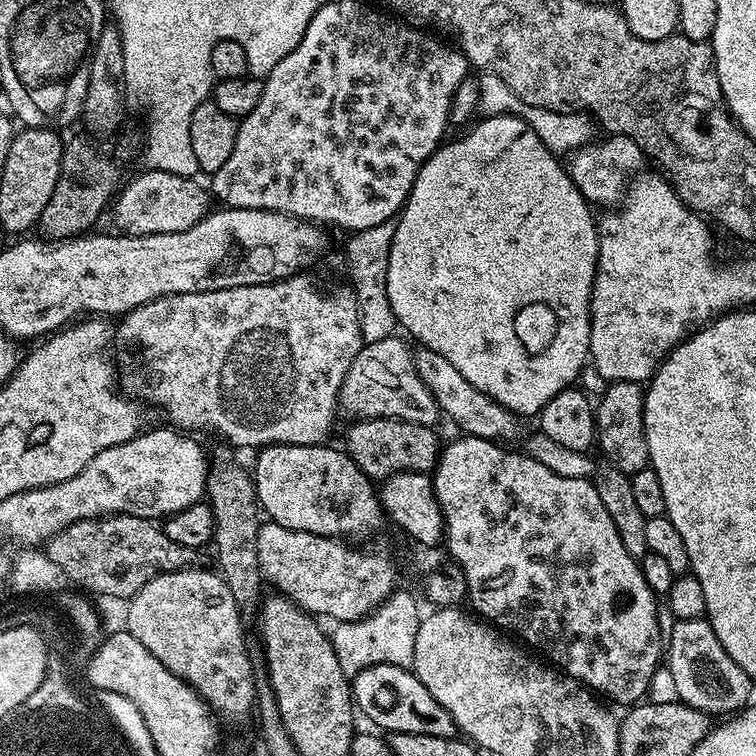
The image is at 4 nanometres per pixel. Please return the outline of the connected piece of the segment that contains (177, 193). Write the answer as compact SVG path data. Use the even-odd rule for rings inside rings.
M151 170L141 171L141 176L136 176L132 181L125 183L123 187L119 189L118 195L114 200L114 208L116 204L116 224L121 233L130 235L130 236L145 236L146 234L174 234L175 232L181 232L182 230L190 230L190 226L194 226L198 223L203 216L207 216L210 211L210 205L208 205L208 200L210 201L209 193L206 191L205 185L204 188L200 184L195 184L197 181L195 179L179 176L178 174L170 174L169 172L154 172Z

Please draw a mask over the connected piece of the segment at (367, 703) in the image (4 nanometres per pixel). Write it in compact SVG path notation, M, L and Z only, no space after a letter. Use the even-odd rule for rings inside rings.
M372 665L351 677L350 687L355 707L365 712L377 729L385 733L405 732L406 734L430 734L431 736L449 735L450 719L439 702L422 686L416 673L402 665Z

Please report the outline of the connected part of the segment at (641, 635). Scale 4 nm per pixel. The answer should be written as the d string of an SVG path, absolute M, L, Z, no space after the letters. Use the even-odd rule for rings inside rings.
M467 434L461 435L459 438L461 440L452 440L449 444L447 441L443 445L440 459L436 462L432 476L432 485L444 515L448 556L465 572L468 587L467 599L470 602L472 600L473 606L471 605L471 607L497 629L508 634L517 632L521 636L519 639L525 645L533 644L533 646L528 646L535 649L537 653L545 652L545 654L540 654L547 657L557 669L563 670L567 675L579 680L593 693L599 694L601 697L609 696L609 698L604 698L609 701L617 700L620 704L626 704L625 706L632 706L643 701L648 696L646 694L648 687L652 684L652 675L655 674L656 667L659 664L661 667L662 664L662 628L660 632L660 616L656 613L658 597L655 592L650 590L637 557L631 556L626 550L626 546L622 546L622 538L618 538L618 526L614 526L614 518L610 518L606 506L602 506L602 498L598 498L595 483L591 479L582 477L572 478L554 474L554 470L546 470L546 466L542 466L542 462L538 462L534 457L523 451L520 451L521 453L507 452L504 449L507 447L501 446L494 440L483 440Z

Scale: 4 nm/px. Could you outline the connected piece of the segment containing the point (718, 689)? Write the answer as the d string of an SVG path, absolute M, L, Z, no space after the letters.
M707 619L676 620L673 625L666 632L666 668L668 664L678 700L709 714L734 714L743 709L749 703L748 695L754 688L754 682L746 670L726 654L726 646L718 642L718 634L714 634Z

